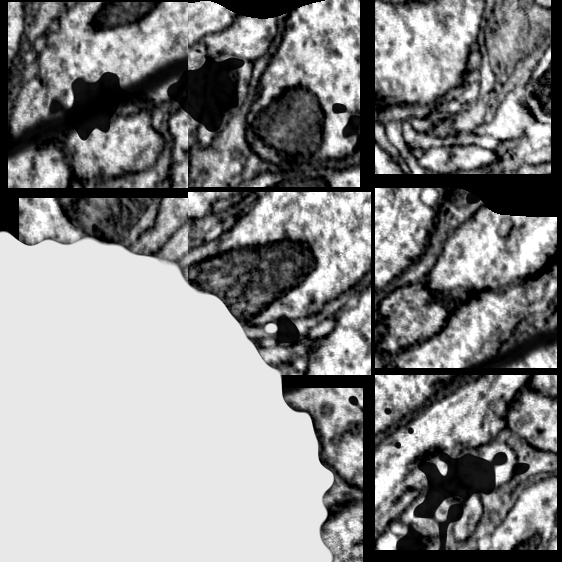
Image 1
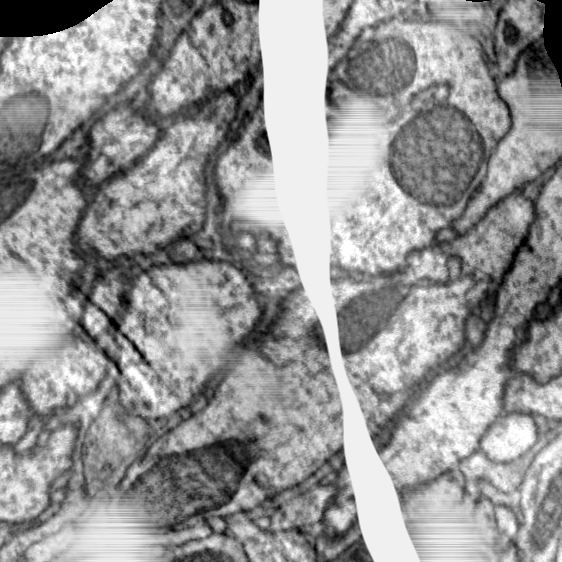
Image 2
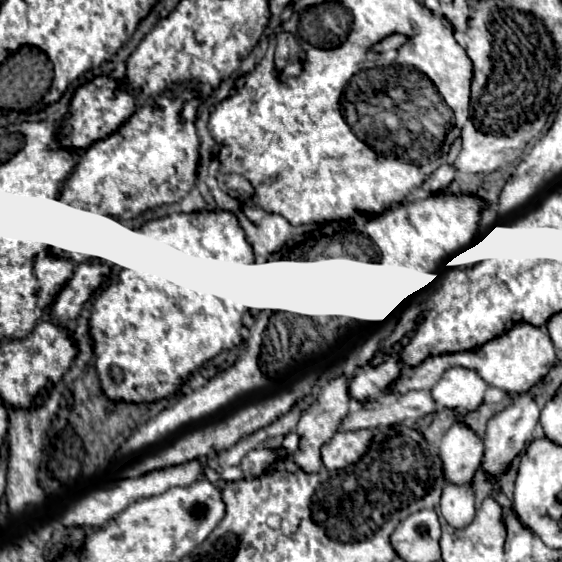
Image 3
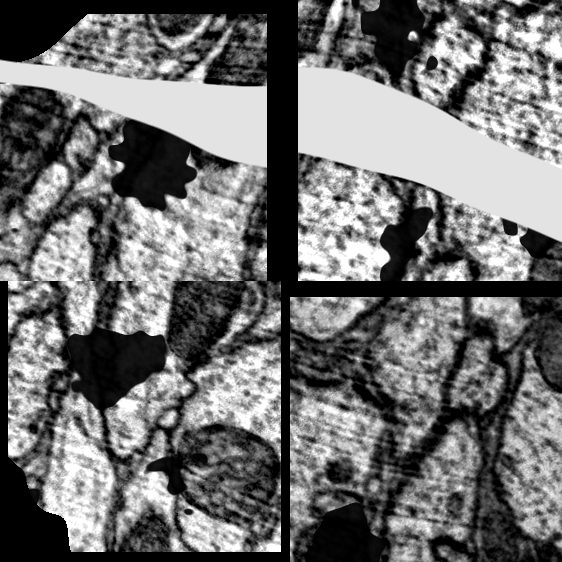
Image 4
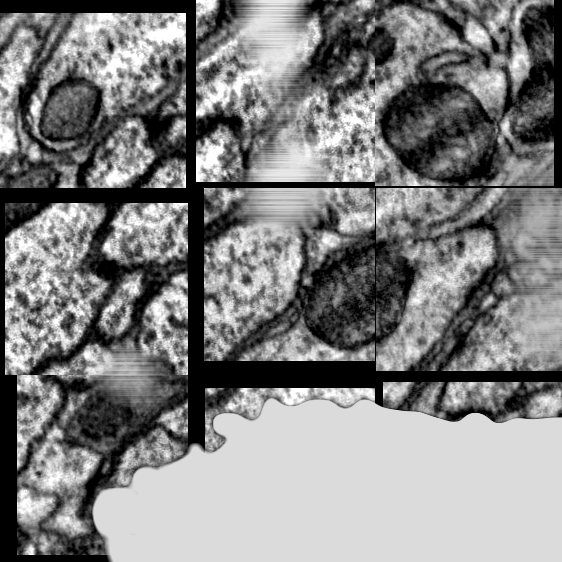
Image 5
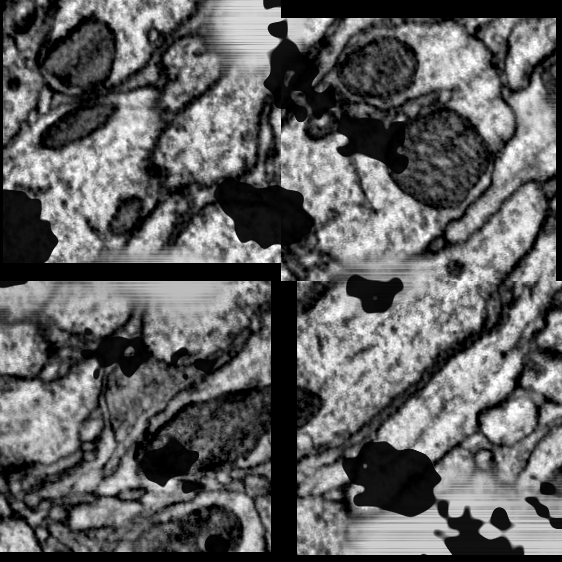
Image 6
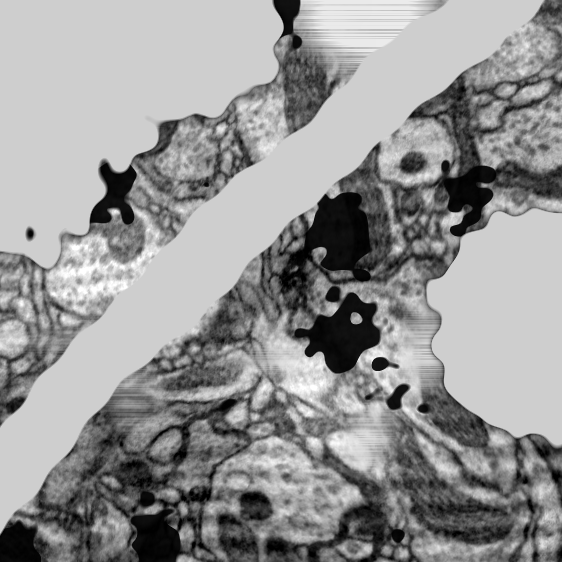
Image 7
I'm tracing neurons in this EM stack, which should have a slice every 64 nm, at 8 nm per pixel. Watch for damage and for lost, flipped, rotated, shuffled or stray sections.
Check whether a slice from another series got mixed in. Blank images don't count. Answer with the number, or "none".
7

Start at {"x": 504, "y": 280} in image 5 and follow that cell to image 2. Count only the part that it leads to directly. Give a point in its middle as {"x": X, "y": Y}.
{"x": 476, "y": 326}

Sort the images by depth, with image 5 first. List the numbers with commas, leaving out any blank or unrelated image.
5, 3, 4, 2, 6, 1

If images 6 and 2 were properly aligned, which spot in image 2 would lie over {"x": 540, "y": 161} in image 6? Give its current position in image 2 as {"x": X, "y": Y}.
{"x": 533, "y": 151}

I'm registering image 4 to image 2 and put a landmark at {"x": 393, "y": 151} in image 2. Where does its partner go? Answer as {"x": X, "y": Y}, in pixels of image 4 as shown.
{"x": 269, "y": 458}

